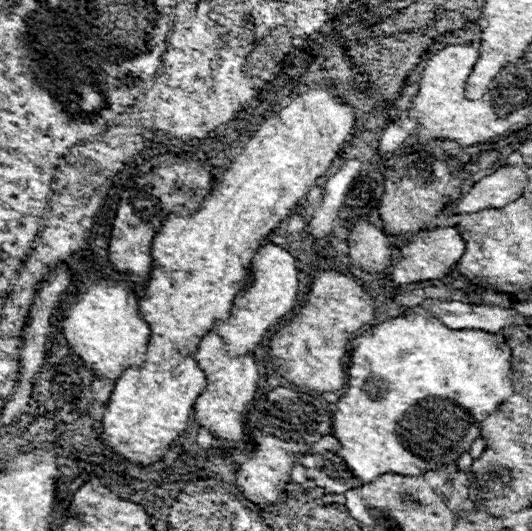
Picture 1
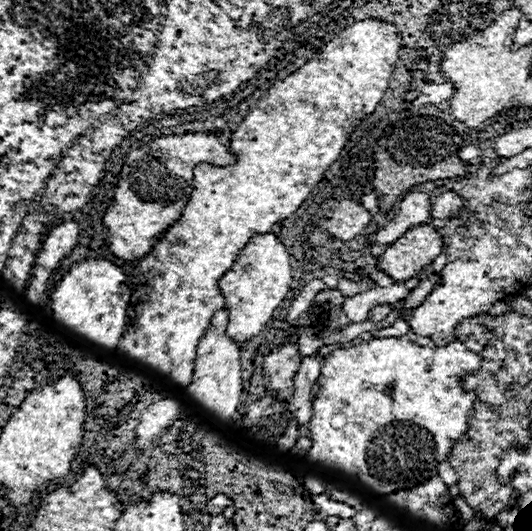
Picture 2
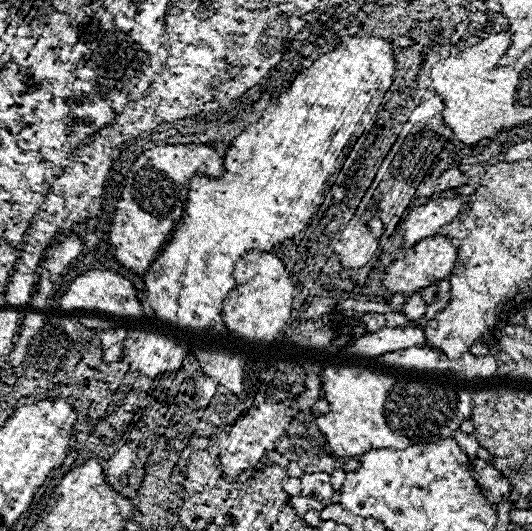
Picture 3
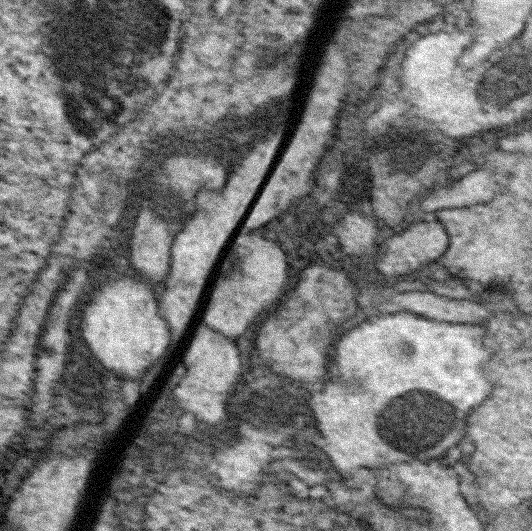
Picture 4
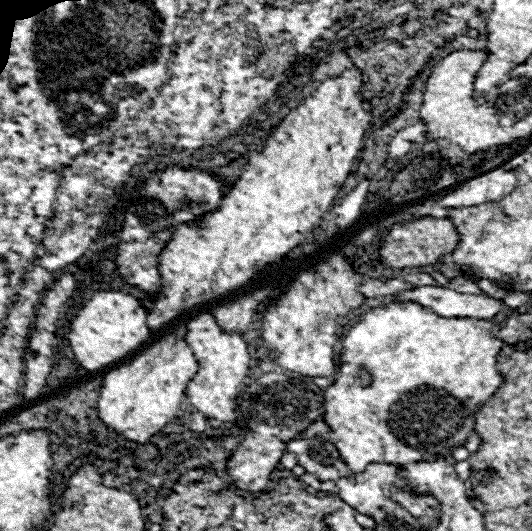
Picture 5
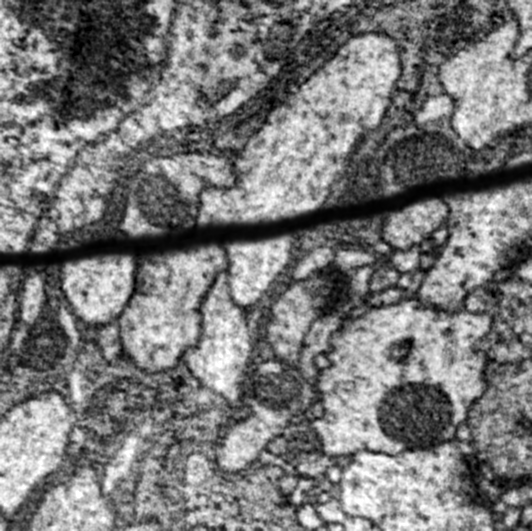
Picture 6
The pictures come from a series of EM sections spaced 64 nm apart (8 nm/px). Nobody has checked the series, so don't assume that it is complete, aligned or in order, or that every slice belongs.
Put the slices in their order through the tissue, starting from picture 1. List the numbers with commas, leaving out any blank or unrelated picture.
1, 5, 4, 3, 6, 2

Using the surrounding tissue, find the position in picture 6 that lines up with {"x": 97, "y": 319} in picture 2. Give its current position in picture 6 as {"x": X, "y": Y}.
{"x": 106, "y": 271}

